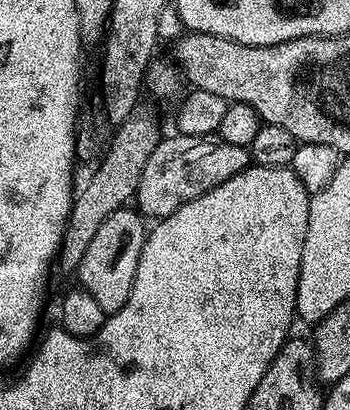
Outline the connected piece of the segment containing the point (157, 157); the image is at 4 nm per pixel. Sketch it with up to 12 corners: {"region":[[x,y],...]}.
{"region":[[214,133],[162,138],[139,177],[146,220],[250,166]]}

